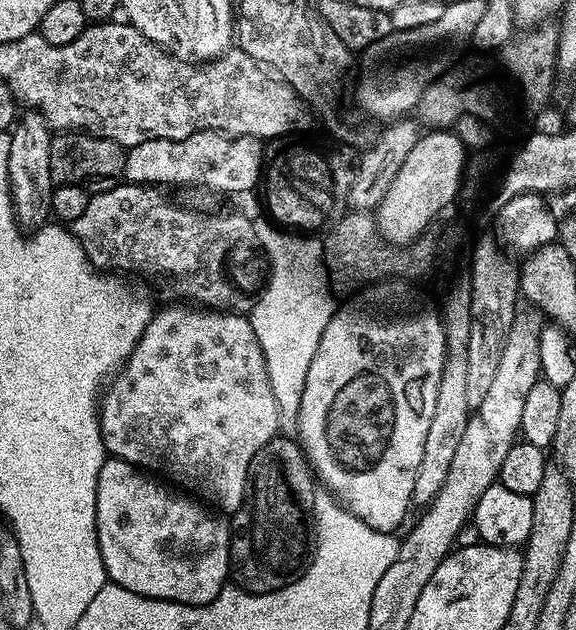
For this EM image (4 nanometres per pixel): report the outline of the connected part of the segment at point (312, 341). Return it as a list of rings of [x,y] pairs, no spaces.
[[[255,219],[253,224],[257,245],[263,253],[265,250],[270,262],[270,276],[267,276],[265,286],[248,317],[264,355],[264,370],[274,394],[274,402],[278,402],[279,435],[292,438],[300,431],[298,414],[302,406],[302,390],[306,390],[306,373],[310,370],[310,362],[314,362],[314,350],[318,350],[318,342],[322,342],[322,334],[338,306],[333,300],[335,297],[328,287],[324,272],[323,241],[314,236],[288,233],[278,229],[269,219],[263,219]]]

